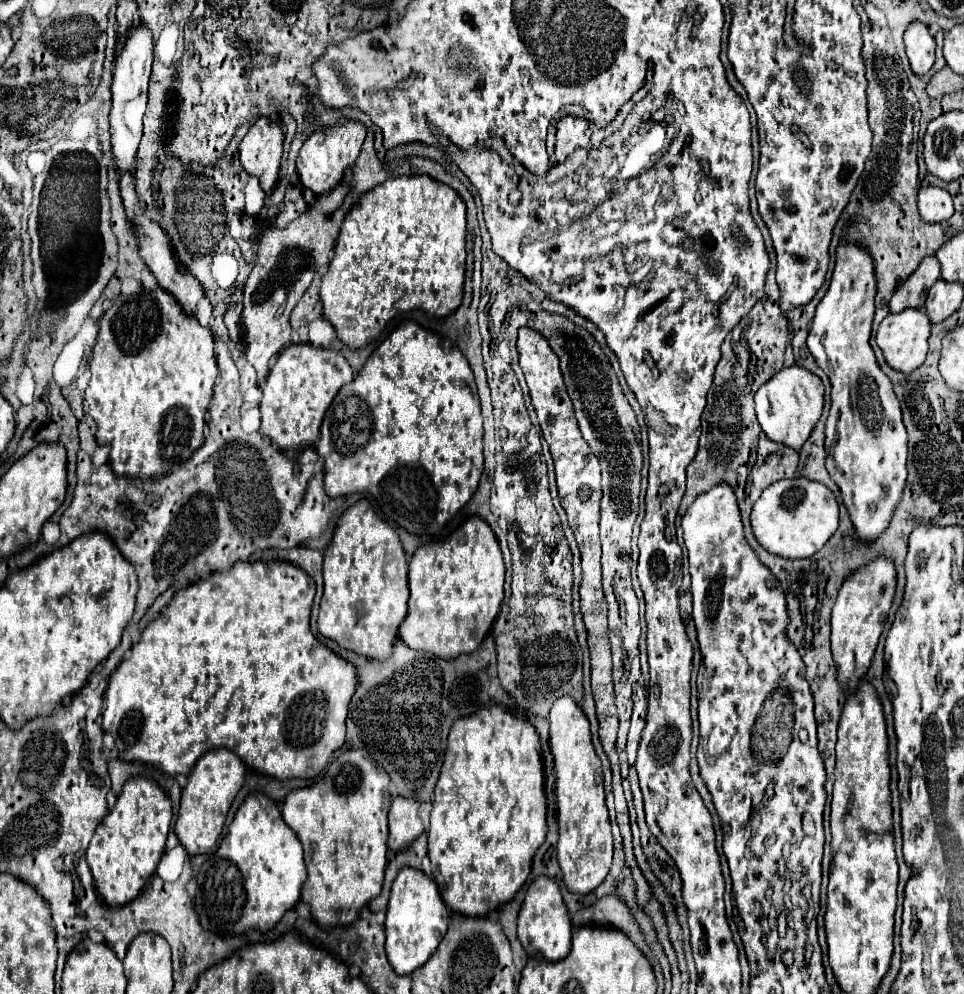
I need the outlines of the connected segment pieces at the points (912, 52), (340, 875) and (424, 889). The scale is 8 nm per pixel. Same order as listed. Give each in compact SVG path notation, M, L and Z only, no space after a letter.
M915 20L905 30L905 54L909 58L911 70L915 74L927 74L935 62L935 40L929 34L927 26L919 20Z
M347 750L329 764L327 774L319 782L287 794L283 802L283 820L299 836L307 862L307 880L301 888L301 898L311 906L311 916L321 926L351 924L361 906L379 896L387 864L387 812L387 776L373 764L365 750Z
M411 866L401 868L391 888L387 920L385 920L385 934L387 934L385 950L393 970L397 974L409 974L415 968L423 966L443 940L447 924L449 924L449 908L441 900L437 882L423 870Z

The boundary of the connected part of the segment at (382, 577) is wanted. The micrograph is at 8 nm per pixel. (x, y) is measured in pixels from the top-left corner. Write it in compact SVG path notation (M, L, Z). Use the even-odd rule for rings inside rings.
M359 500L337 520L333 538L323 556L325 592L319 606L317 630L341 648L367 658L385 660L397 638L397 628L407 616L407 560L399 534L383 522L369 500Z

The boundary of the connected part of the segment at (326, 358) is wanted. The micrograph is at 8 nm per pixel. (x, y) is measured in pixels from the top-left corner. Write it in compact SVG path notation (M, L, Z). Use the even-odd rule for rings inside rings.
M311 344L287 346L269 372L261 398L261 432L275 440L283 452L293 452L299 446L311 446L319 438L323 416L343 384L353 380L353 370L345 356L333 348Z

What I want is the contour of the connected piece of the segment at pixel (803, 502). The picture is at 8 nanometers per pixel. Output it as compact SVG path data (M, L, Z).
M791 478L765 488L751 512L753 532L759 544L781 558L811 558L835 534L839 504L835 494L821 482Z

